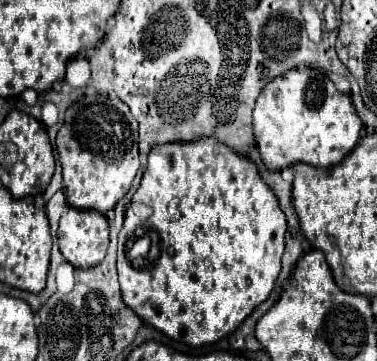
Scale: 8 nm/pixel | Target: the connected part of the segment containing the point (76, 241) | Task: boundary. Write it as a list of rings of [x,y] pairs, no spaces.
[[[69,206],[61,216],[57,236],[59,248],[69,264],[73,264],[75,268],[93,268],[105,258],[109,246],[109,224],[103,214],[95,214],[93,210],[75,210]]]

